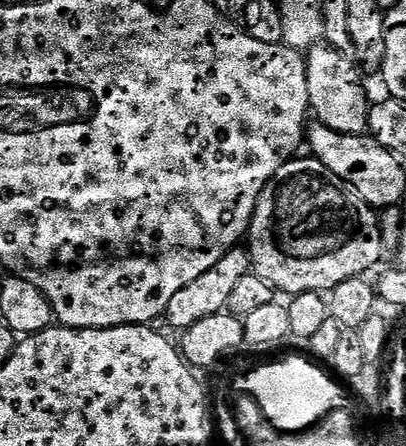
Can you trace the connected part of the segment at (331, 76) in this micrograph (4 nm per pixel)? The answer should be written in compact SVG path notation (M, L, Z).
M327 44L311 47L305 59L310 104L316 118L318 114L317 121L341 134L365 135L370 124L372 98L366 95L359 63L349 53Z

